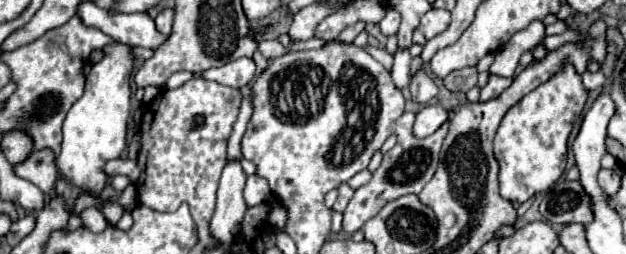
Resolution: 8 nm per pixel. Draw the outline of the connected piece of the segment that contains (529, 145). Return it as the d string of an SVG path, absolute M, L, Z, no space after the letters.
M564 66L562 72L540 84L506 112L494 138L494 154L500 164L500 194L506 200L526 202L530 196L548 190L562 176L568 136L586 100L588 92L582 86L582 78L572 66Z

